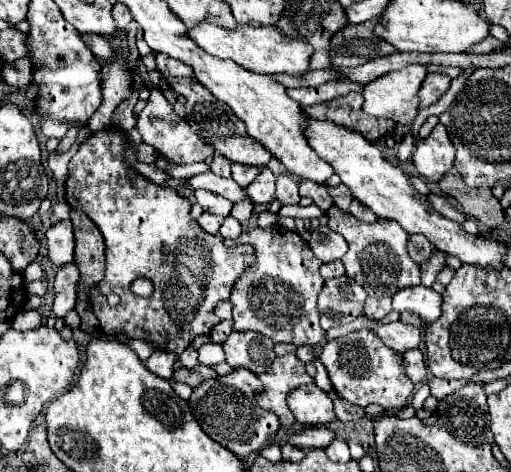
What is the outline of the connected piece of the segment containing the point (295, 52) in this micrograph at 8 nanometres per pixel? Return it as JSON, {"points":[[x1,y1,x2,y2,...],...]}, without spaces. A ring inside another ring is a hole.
{"points":[[201,22,199,26,189,28,189,34,211,56,229,58,229,60,241,64,243,68,255,70,259,74,267,74,267,76,289,74,289,76,301,78,311,70,309,60,313,56,313,46,307,42,301,42,301,40,287,38,275,26,261,26,261,28,239,26,239,30,235,30,235,34,227,34,227,30,223,30,221,26,211,26,211,24]]}

